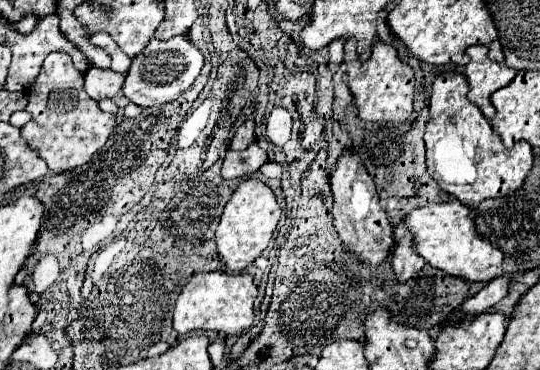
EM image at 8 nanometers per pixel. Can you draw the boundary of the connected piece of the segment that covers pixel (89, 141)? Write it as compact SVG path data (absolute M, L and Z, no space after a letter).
M51 53L37 81L29 89L29 103L25 107L31 113L31 121L21 127L25 141L37 149L51 171L71 171L85 165L93 153L97 153L107 139L115 133L115 115L99 109L83 89L83 73L77 71L67 53Z

